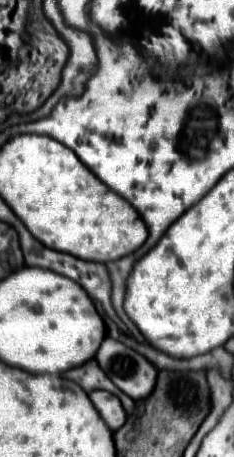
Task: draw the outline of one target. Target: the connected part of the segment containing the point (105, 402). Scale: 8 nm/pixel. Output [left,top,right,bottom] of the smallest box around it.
[89,390,125,432]

